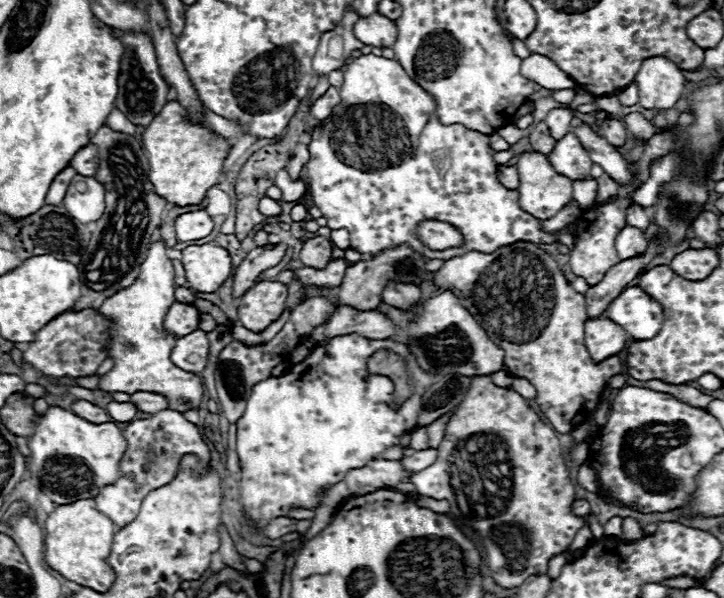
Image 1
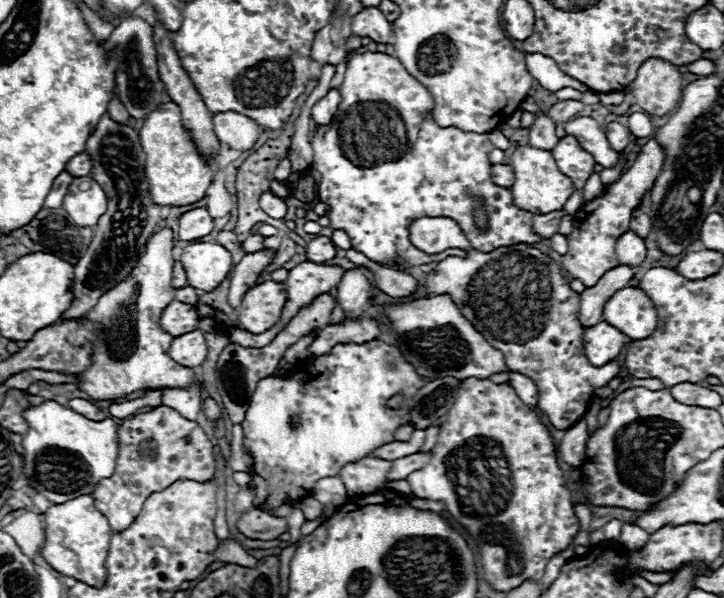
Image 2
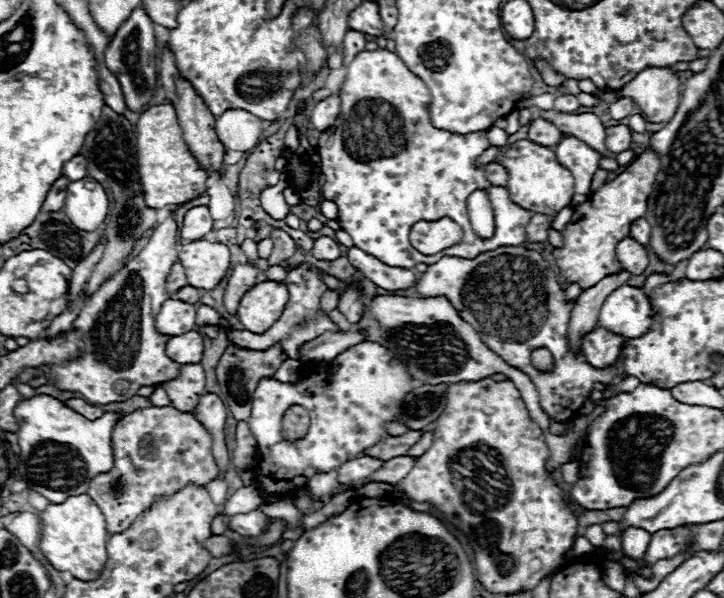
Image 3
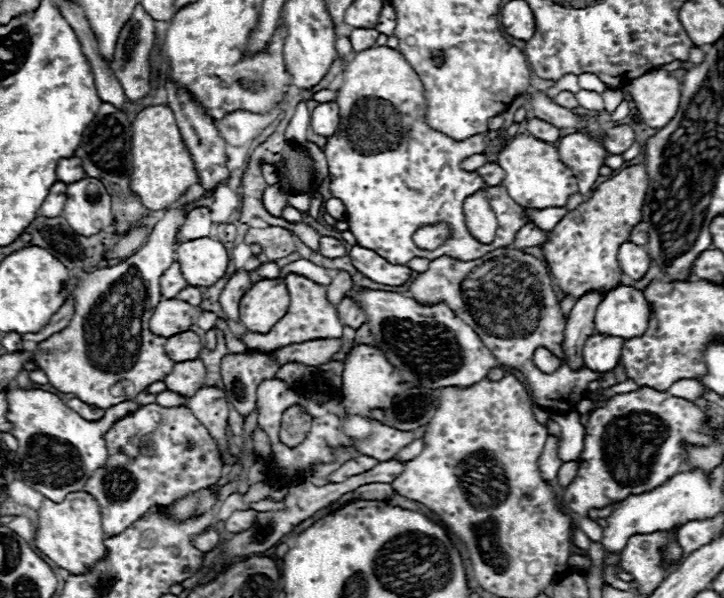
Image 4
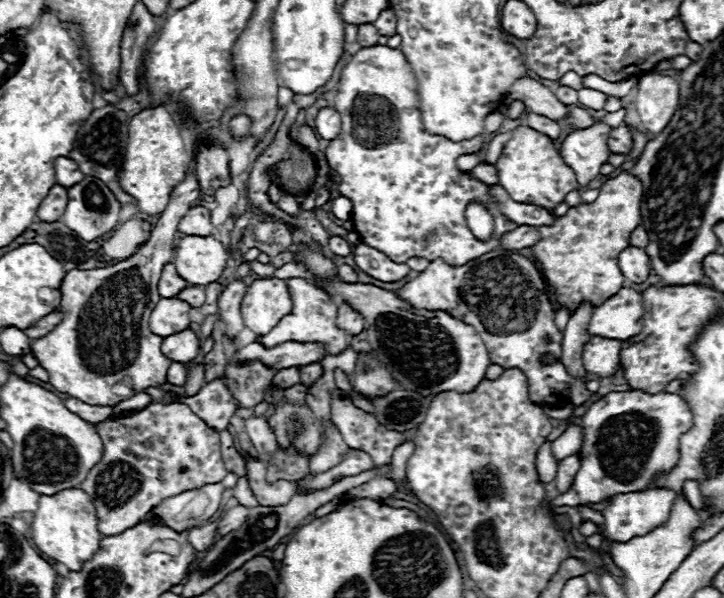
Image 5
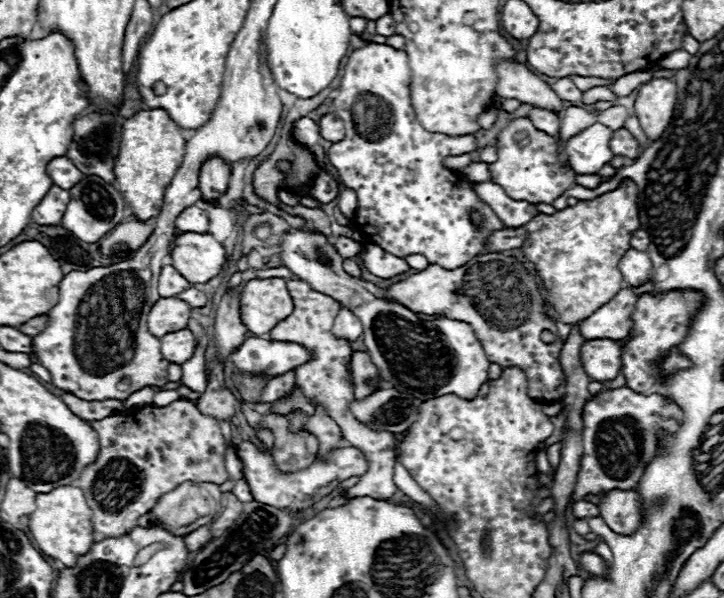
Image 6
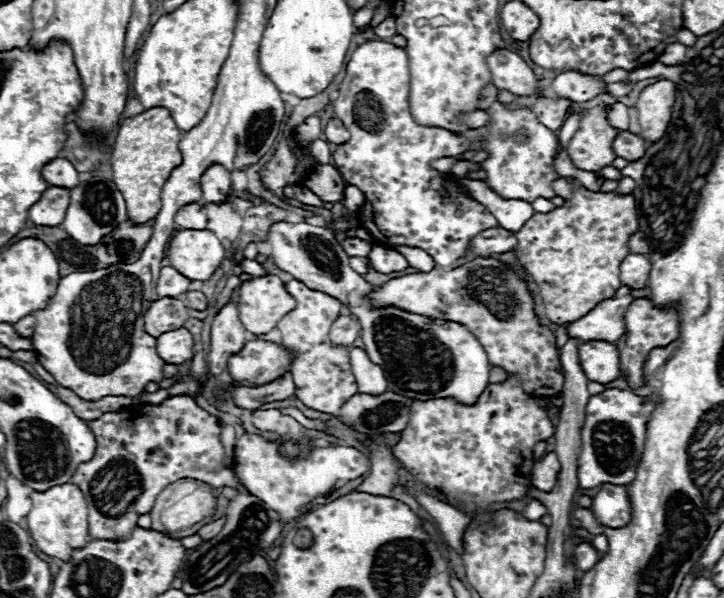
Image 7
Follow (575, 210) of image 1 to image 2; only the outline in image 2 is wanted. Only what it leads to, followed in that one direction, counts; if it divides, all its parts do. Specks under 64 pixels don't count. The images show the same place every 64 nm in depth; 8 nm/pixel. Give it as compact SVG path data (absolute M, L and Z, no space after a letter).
M560 210L560 212L550 212L548 216L534 216L534 220L532 220L534 232L538 232L544 238L550 238L550 236L558 234L558 224L560 224L564 214L566 212Z

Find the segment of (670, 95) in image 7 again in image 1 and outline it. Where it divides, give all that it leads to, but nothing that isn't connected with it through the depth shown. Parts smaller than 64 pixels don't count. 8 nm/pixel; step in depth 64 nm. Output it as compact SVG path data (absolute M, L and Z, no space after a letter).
M664 56L646 58L636 74L638 96L644 108L672 108L684 94L682 70Z

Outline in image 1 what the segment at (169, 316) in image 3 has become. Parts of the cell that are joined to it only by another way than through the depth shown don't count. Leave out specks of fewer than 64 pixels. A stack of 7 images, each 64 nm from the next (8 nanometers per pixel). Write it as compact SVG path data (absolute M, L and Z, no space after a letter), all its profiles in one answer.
M174 302L164 320L164 326L176 336L186 336L198 330L198 324L200 324L200 312L194 306L182 302Z

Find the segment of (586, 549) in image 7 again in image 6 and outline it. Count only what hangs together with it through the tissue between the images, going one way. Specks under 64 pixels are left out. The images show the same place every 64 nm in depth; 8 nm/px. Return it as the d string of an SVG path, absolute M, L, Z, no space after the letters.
M584 554L584 570L594 574L594 576L606 576L608 570L606 570L606 564L604 560L598 556L598 554Z

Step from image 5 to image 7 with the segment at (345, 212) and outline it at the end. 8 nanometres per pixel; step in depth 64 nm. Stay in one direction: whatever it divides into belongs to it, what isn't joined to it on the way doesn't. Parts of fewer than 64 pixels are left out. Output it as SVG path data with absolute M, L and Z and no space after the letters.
M346 186L344 188L344 200L342 200L342 204L344 204L344 208L348 210L348 212L356 212L360 206L354 206L354 204L358 204L362 200L362 192L358 190L358 188L354 188L354 186Z

